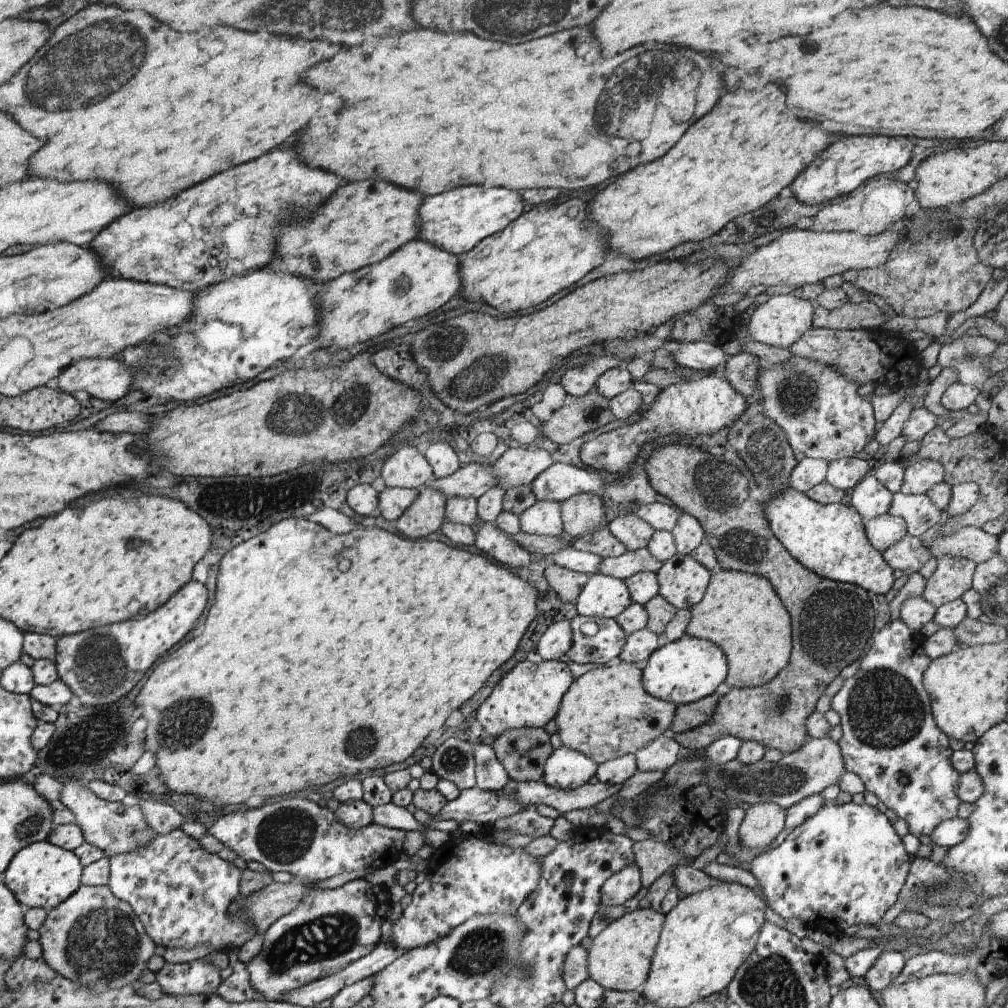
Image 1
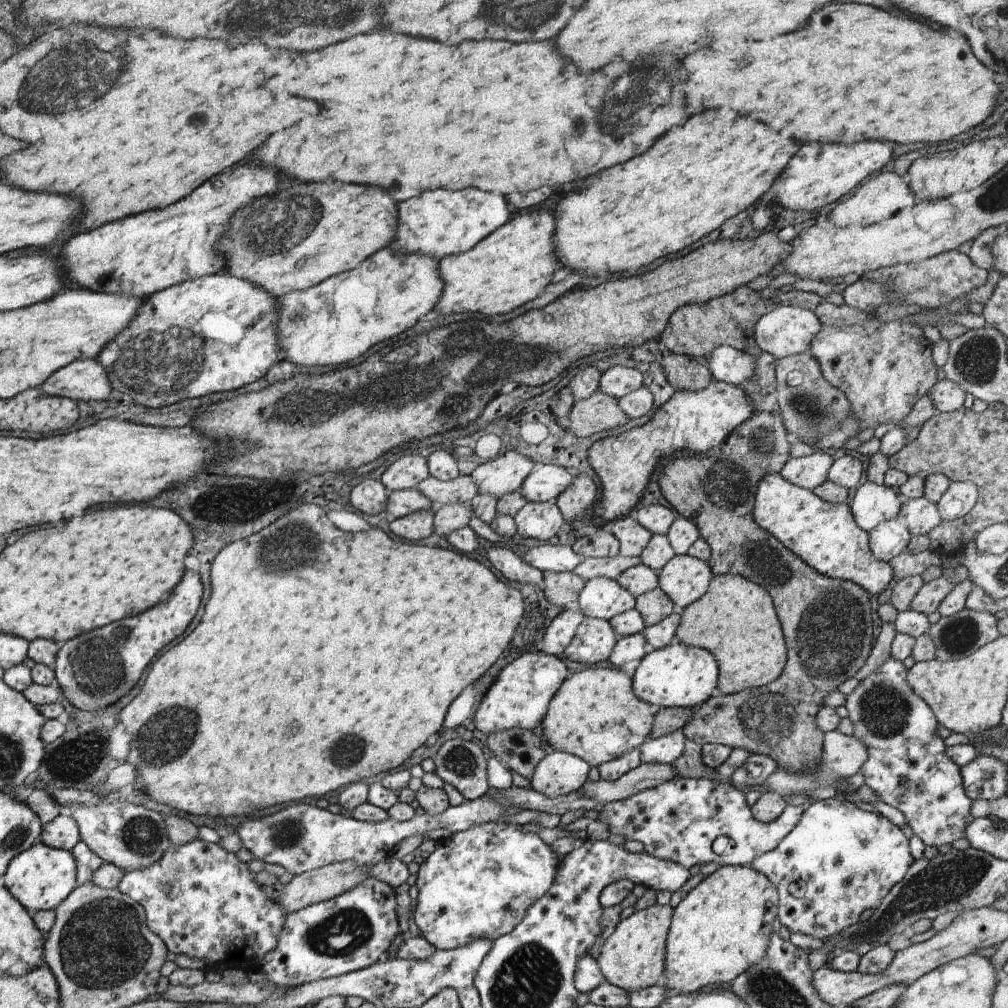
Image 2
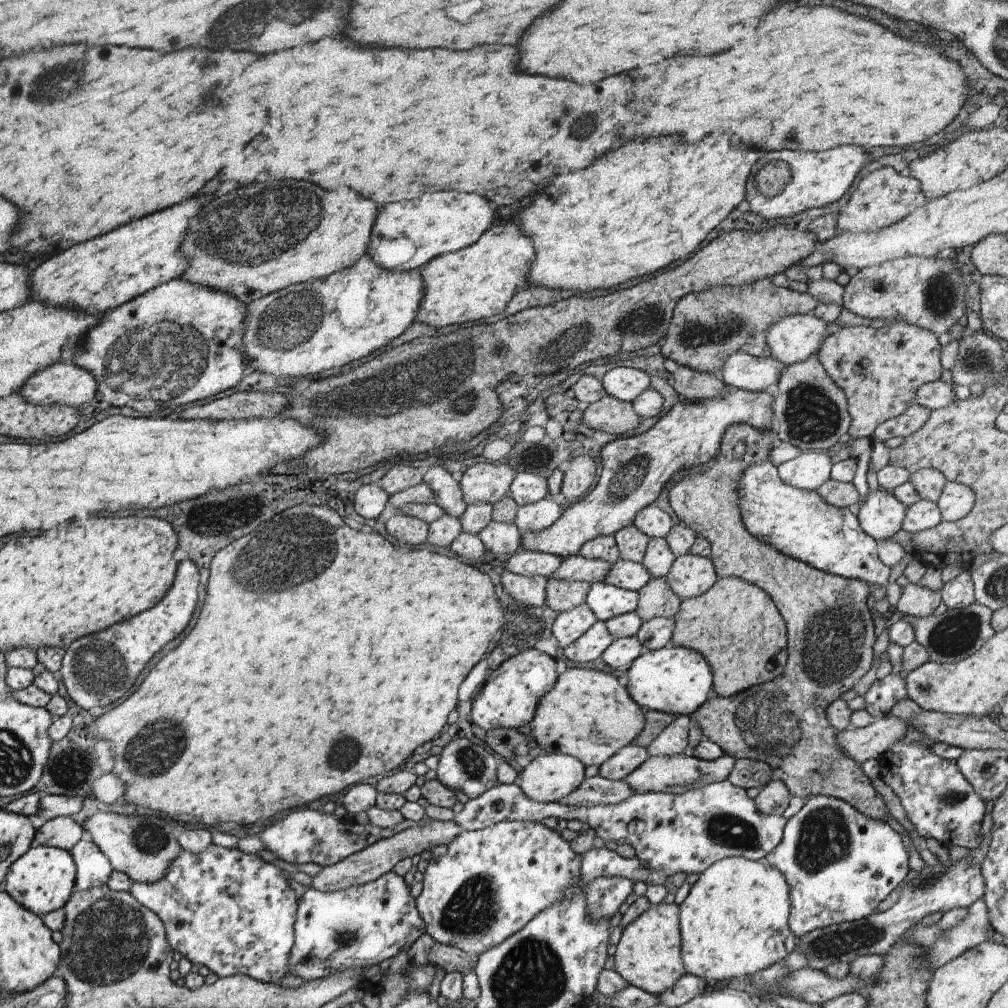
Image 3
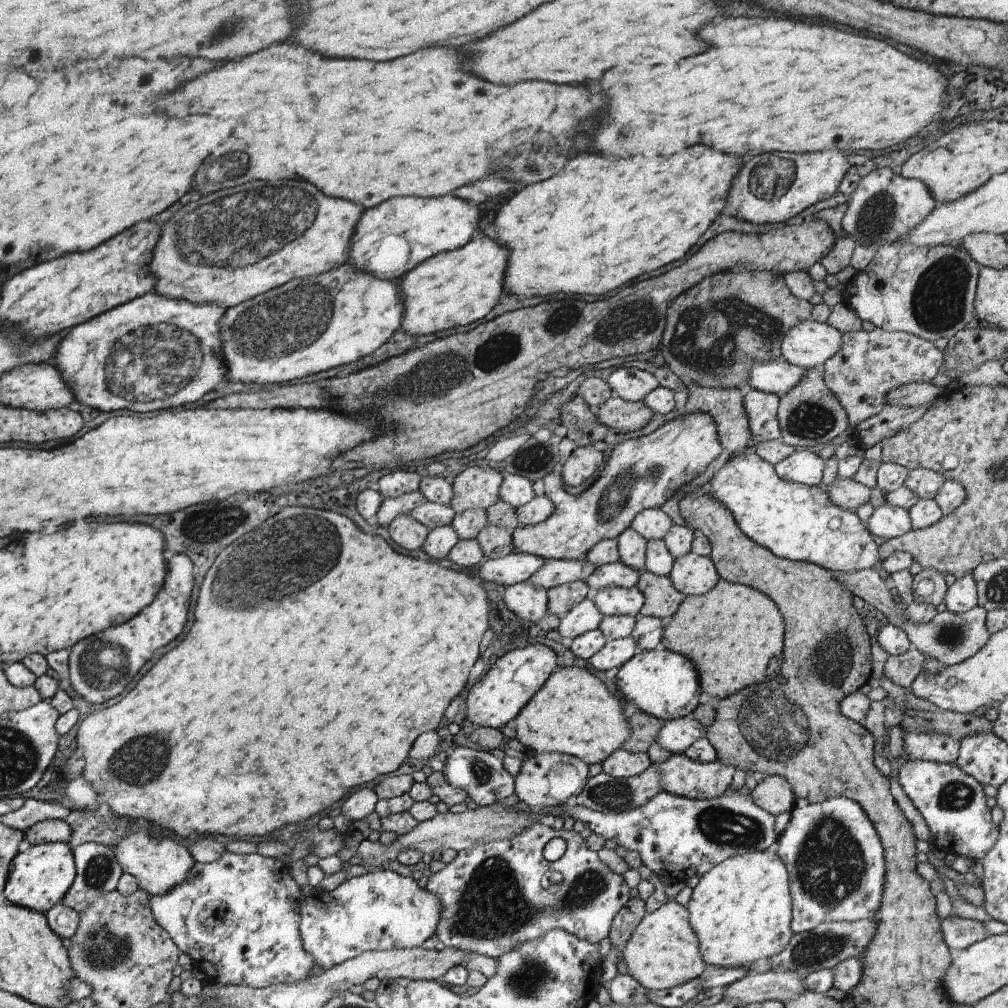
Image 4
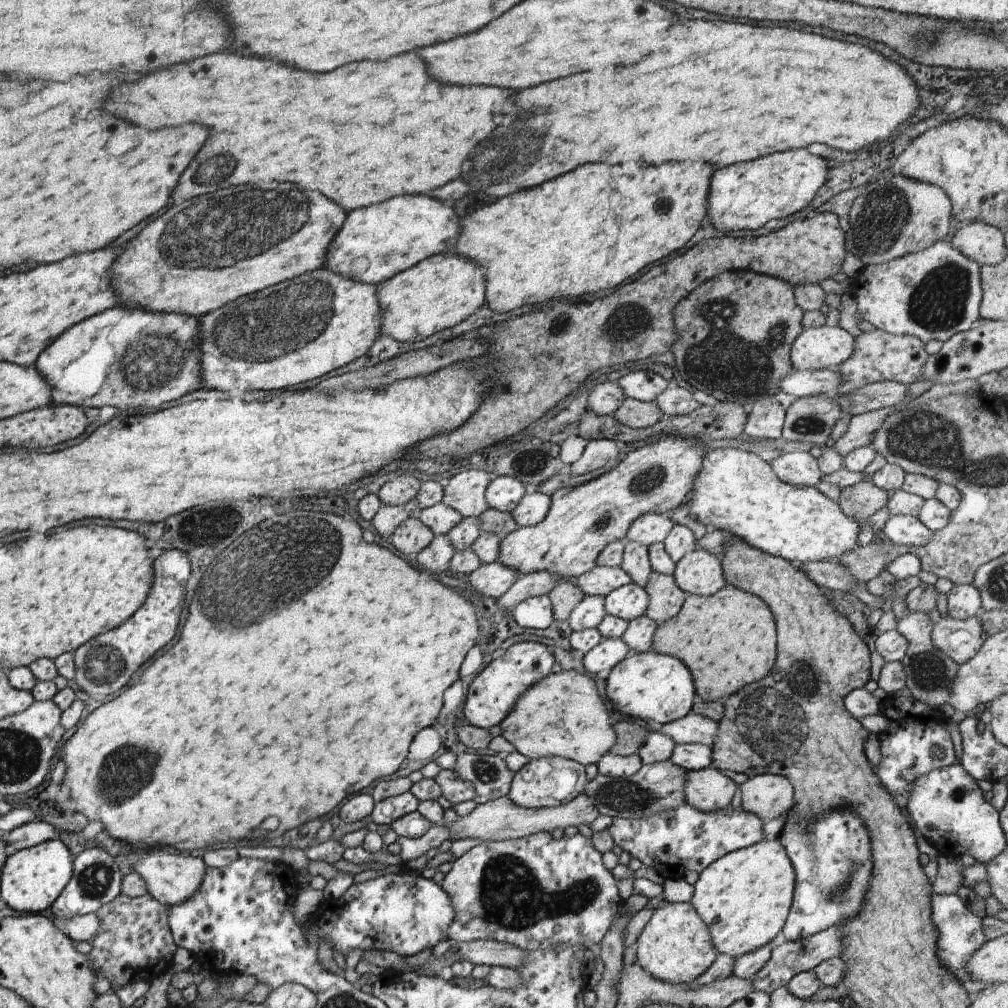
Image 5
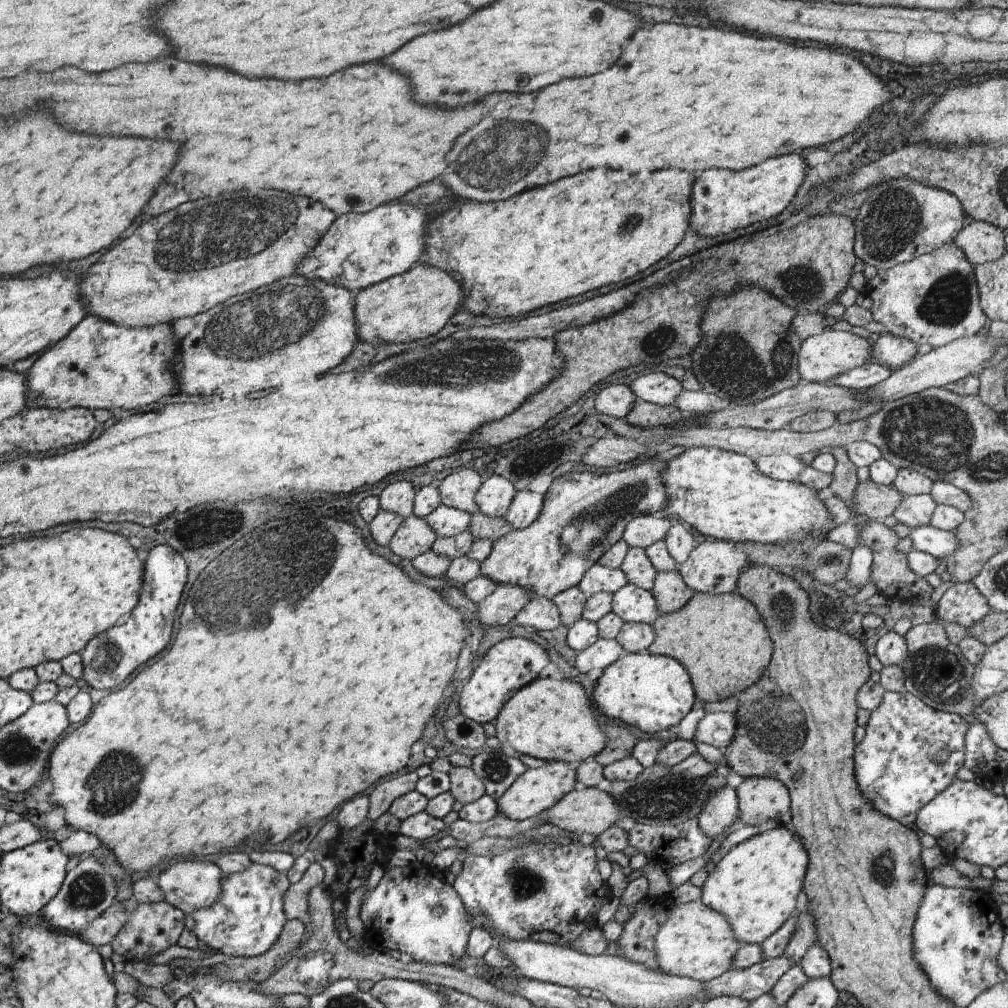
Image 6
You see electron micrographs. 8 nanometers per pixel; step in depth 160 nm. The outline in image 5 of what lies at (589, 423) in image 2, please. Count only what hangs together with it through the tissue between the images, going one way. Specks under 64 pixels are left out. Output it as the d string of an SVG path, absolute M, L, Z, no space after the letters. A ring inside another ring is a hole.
M624 397L621 406L613 412L613 418L619 424L631 429L654 426L661 415L662 412L655 401L637 401L629 397Z

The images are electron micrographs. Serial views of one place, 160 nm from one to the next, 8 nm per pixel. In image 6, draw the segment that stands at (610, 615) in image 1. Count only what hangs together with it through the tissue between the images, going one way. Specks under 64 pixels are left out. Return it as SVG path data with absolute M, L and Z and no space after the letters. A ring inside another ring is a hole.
M629 582L613 593L610 612L615 613L623 623L639 622L650 625L657 616L652 591L646 591Z

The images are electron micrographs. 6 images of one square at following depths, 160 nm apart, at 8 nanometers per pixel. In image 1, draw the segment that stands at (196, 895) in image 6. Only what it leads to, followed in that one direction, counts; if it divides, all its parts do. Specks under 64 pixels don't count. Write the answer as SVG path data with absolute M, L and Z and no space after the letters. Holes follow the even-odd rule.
M67 782L62 785L58 799L72 812L74 823L81 829L83 840L102 850L108 859L146 847L157 835L145 822L139 805L129 806L103 801L86 785L81 786L77 782Z

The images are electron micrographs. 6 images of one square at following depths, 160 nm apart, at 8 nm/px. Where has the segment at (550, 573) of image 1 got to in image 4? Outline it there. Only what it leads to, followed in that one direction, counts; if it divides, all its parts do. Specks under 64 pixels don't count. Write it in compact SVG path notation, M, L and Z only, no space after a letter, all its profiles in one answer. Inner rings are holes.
M584 581L565 583L546 590L547 612L561 618L571 607L590 596L591 590Z

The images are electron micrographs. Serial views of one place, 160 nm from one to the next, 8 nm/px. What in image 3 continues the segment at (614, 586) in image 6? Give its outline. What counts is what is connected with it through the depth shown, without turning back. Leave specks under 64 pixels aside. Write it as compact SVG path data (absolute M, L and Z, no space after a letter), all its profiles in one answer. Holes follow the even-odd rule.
M618 558L609 567L603 582L628 591L638 591L650 578L641 563Z

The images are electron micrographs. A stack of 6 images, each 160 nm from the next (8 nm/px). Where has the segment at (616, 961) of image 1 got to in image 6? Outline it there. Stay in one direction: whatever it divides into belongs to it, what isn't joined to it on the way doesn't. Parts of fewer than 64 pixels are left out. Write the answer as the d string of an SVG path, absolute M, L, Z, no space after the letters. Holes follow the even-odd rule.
M699 899L673 905L653 936L653 954L659 971L699 981L711 980L729 969L739 946L729 932L725 916L717 916L717 912L703 906Z

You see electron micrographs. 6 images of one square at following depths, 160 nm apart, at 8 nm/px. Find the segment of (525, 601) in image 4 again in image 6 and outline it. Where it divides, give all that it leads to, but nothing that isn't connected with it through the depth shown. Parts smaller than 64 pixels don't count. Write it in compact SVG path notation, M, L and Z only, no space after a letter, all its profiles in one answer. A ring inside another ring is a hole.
M533 597L515 614L518 626L527 626L537 632L551 631L560 626L558 611L551 599Z

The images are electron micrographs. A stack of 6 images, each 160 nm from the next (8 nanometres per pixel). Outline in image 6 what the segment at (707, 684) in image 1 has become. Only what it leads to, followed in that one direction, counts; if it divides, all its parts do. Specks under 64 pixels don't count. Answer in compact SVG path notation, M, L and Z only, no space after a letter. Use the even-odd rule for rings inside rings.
M647 650L624 653L619 660L606 666L589 694L605 718L617 720L635 732L638 729L654 736L679 724L695 701L690 678L683 666L671 657L652 655Z

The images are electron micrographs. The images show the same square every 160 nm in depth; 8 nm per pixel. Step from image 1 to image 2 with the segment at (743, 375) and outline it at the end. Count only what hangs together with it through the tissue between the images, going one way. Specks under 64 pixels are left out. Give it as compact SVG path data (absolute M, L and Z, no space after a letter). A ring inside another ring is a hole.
M762 351L759 356L754 357L754 374L752 375L752 383L745 383L743 390L746 392L747 396L753 391L759 392L759 400L757 399L756 402L753 400L755 409L752 412L752 415L746 421L739 424L738 427L735 427L719 446L719 455L716 458L709 457L703 459L695 456L692 458L677 458L672 461L663 461L658 468L660 469L658 483L661 494L668 502L669 508L673 510L675 515L681 515L683 518L690 520L697 527L700 536L703 537L705 542L709 545L710 555L707 563L710 566L710 571L713 575L739 575L753 581L759 586L762 586L769 593L786 645L786 664L781 675L775 681L771 682L768 686L759 687L754 690L745 690L729 695L720 695L718 693L714 694L704 704L701 704L699 708L695 709L689 722L683 726L681 730L684 739L691 740L691 742L695 742L695 744L699 746L703 746L707 743L718 743L723 744L724 746L729 746L732 750L735 748L743 748L743 750L747 750L750 754L765 754L766 756L771 756L771 758L777 762L778 768L785 768L785 770L789 768L789 772L797 772L797 770L799 770L799 772L813 772L813 770L817 768L817 764L819 764L819 754L821 754L821 742L824 734L819 730L819 728L817 728L817 724L815 724L815 716L824 706L823 699L825 696L830 692L835 691L837 686L839 686L839 684L844 680L854 677L855 672L863 666L863 662L867 659L872 648L873 624L871 621L870 595L865 592L861 586L857 586L857 584L847 580L838 580L821 575L819 572L813 570L813 568L809 568L807 564L805 564L800 558L797 558L797 556L795 556L790 550L787 550L780 542L777 542L777 540L775 540L775 538L773 538L773 536L768 532L765 532L763 529L760 529L757 525L753 524L751 510L753 508L757 482L763 475L777 473L778 470L784 466L785 461L789 458L788 450L791 445L790 436L785 430L782 418L779 417L780 408L777 406L777 401L775 402L776 391L774 368L776 363L777 359L765 351Z

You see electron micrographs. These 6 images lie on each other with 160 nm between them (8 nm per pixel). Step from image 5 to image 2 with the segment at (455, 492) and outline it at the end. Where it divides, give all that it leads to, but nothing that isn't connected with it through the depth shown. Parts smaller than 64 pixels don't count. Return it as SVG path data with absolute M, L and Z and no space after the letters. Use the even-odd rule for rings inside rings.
M507 451L477 465L469 476L476 484L477 493L498 499L505 493L517 491L533 465L534 462L522 453Z

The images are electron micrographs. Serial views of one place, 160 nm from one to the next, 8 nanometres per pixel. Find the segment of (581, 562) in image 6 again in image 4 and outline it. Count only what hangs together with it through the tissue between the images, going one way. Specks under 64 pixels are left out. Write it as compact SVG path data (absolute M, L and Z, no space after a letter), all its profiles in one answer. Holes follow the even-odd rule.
M689 413L671 419L652 433L624 440L615 445L609 459L605 459L597 480L576 496L565 492L557 478L557 473L551 472L542 479L545 496L552 500L555 508L542 523L517 526L511 531L512 552L535 555L544 560L585 561L585 555L594 544L603 539L616 539L621 532L631 526L632 520L643 509L659 509L672 497L679 486L691 482L695 476L702 473L707 468L707 464L719 456L720 450L716 426L712 418L707 413Z

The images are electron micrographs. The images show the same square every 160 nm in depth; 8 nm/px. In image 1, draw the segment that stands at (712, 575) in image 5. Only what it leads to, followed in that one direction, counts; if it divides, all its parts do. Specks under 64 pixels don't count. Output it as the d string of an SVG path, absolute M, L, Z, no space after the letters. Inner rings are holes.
M676 552L656 572L659 596L676 609L690 609L701 600L711 575L691 555Z

